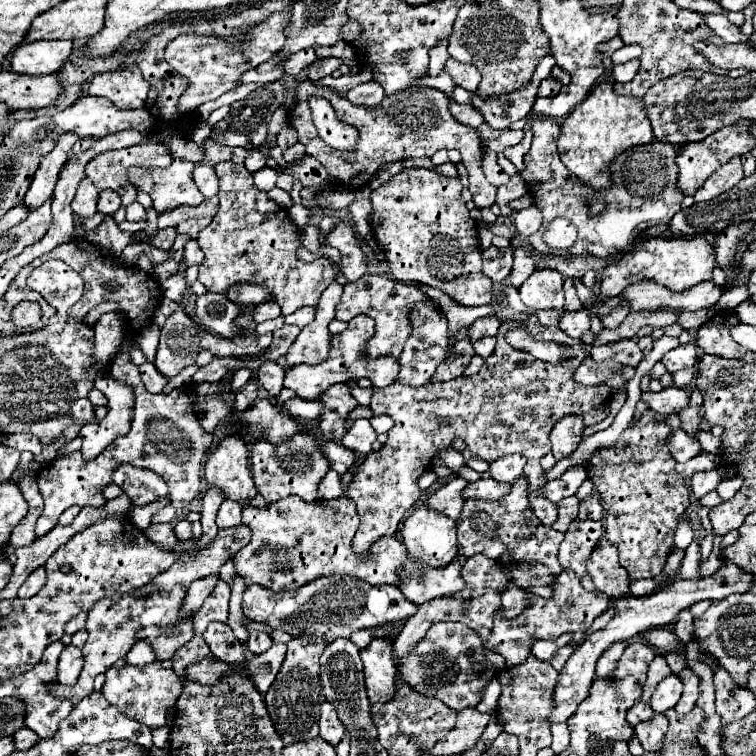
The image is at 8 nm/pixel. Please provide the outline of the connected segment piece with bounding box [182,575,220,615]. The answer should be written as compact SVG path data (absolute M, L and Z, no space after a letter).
M208 575L206 579L198 579L194 585L188 587L188 595L184 599L184 607L182 607L182 615L194 615L204 599L210 595L210 591L214 591L214 583L218 581L218 575Z

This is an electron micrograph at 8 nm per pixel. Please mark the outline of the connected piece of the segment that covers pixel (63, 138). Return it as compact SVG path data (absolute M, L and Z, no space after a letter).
M64 133L58 137L56 141L56 147L42 159L36 175L34 175L34 181L24 197L24 203L30 207L30 209L36 209L40 207L44 201L48 201L52 197L52 191L54 191L54 185L58 181L58 175L72 151L72 145L78 141L80 137L74 135L74 133Z

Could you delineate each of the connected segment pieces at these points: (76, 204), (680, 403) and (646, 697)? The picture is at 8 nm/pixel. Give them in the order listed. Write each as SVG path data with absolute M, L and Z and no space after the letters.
M84 177L72 201L72 211L80 217L92 217L96 213L96 199L98 199L98 189L94 187L94 183L90 183L90 179Z
M668 387L668 389L662 389L660 393L642 391L642 399L650 405L650 409L654 409L656 413L662 413L662 415L672 415L672 413L678 415L684 407L690 405L688 393L680 387Z
M656 655L656 657L650 661L650 665L648 665L648 679L646 679L646 685L644 685L644 689L642 689L642 701L648 703L648 701L650 701L650 695L652 695L654 689L656 689L656 685L658 685L664 677L668 677L670 673L672 673L672 671L670 671L664 655Z

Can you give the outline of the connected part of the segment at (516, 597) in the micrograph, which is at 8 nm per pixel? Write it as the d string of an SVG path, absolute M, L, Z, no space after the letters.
M510 585L510 589L506 589L500 597L502 597L502 609L508 611L506 619L514 619L514 615L518 615L518 611L522 611L526 603L530 603L528 595L516 585Z

